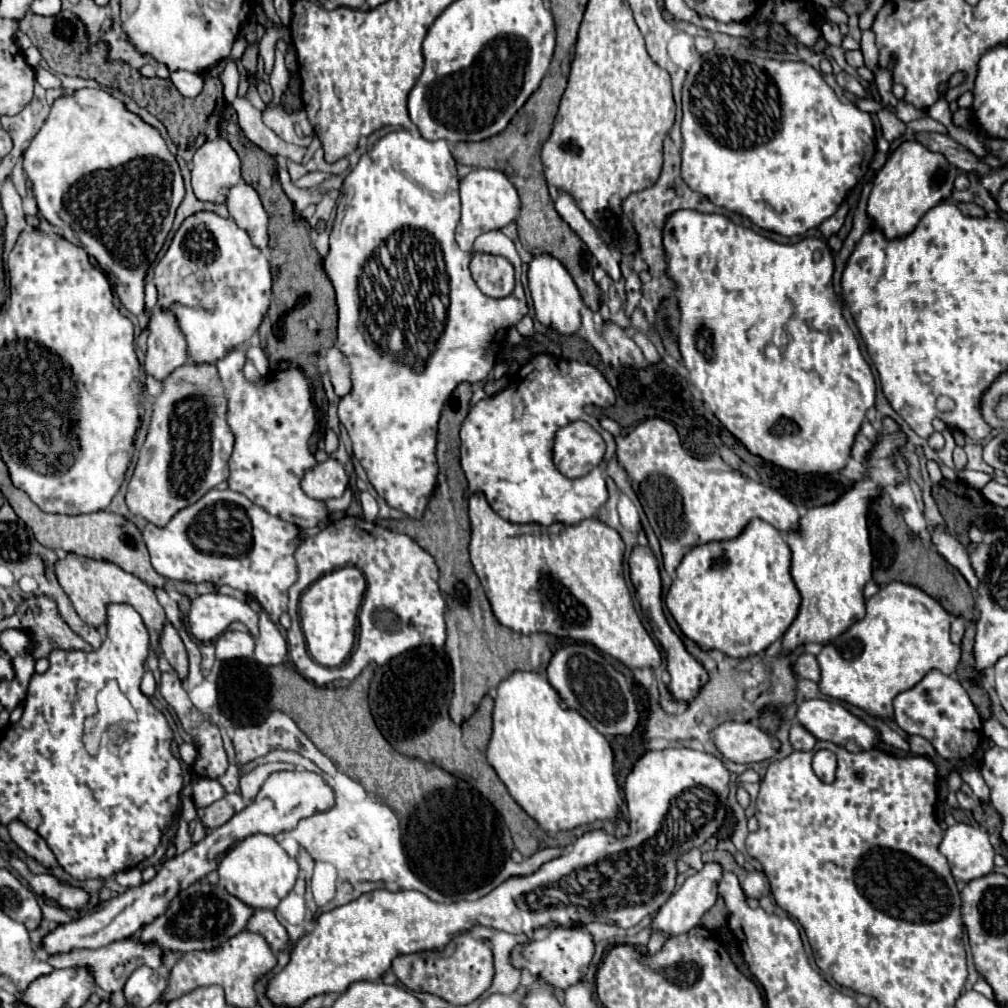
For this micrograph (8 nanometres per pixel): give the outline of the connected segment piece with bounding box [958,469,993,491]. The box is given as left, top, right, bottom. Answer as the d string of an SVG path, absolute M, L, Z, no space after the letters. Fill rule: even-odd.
M968 469L959 472L958 478L968 485L971 485L971 487L979 489L979 491L993 479L991 474Z

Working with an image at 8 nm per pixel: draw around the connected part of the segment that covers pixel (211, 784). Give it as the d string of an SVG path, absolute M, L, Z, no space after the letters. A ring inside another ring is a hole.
M201 777L197 783L193 783L193 797L197 807L211 805L213 801L219 801L225 793L225 787L219 781L209 781L209 777Z

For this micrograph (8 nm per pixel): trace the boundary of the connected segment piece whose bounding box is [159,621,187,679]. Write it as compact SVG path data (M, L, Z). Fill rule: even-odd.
M167 621L159 633L159 645L163 649L163 655L173 665L173 669L179 673L181 679L187 677L187 651L185 645L177 633L177 629Z

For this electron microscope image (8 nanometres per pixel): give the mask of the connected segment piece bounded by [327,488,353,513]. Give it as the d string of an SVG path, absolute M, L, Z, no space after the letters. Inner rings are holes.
M347 488L341 497L332 499L331 501L329 500L327 502L328 512L332 513L335 511L346 511L349 508L352 499L353 499L353 494L350 488Z

